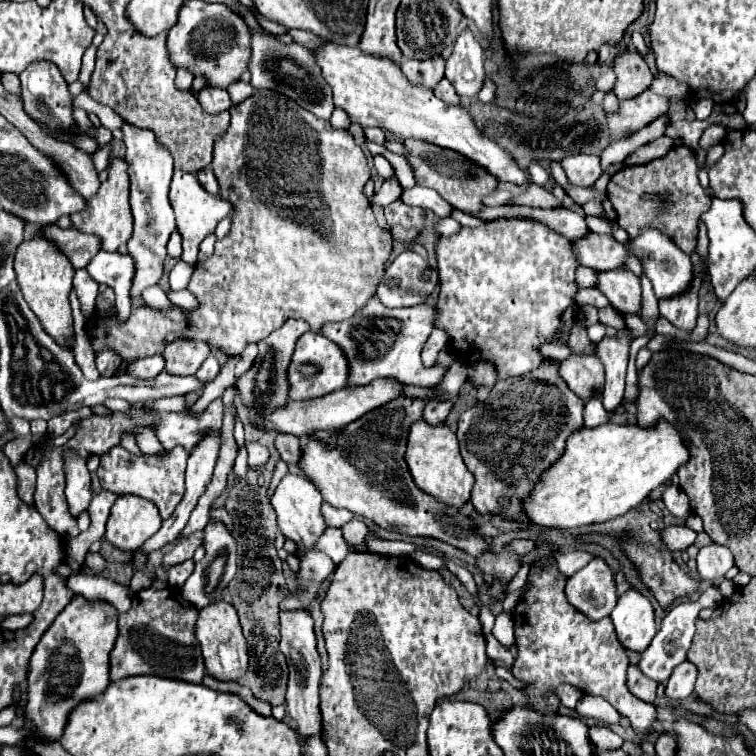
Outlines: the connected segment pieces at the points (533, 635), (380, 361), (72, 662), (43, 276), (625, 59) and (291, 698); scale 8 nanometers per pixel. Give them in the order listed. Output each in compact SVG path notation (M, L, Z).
M538 542L540 558L530 568L528 590L524 598L514 608L514 626L516 626L516 648L518 658L512 666L512 674L526 682L528 686L522 690L528 698L528 704L544 716L558 714L558 698L554 696L554 688L560 684L574 684L584 694L602 696L610 702L620 716L632 722L632 730L638 734L650 734L652 724L656 720L656 706L644 702L636 696L630 696L626 688L626 668L628 656L626 648L618 642L616 630L610 618L592 622L580 610L576 610L564 596L566 578L558 574L556 564L546 570L540 568L540 562L552 558L550 546Z
M370 298L366 306L358 310L350 320L326 324L326 328L322 328L320 334L338 344L344 356L348 356L350 364L348 386L366 386L376 378L394 378L400 384L414 384L414 386L436 386L449 368L437 364L424 368L420 360L424 342L434 330L432 324L434 316L436 308L428 304L392 310L382 306L376 298Z
M76 594L38 642L28 672L26 716L36 724L40 736L58 740L68 712L82 700L98 696L110 684L110 652L118 634L118 610L102 600L86 600Z
M36 236L30 242L24 242L18 246L14 256L14 270L18 274L18 284L22 288L24 300L28 302L32 312L38 316L44 330L52 338L56 338L58 344L66 346L66 340L74 336L72 310L68 302L68 292L72 288L72 278L74 278L74 266L66 258L66 254L62 254L50 240Z
M624 52L622 56L618 56L614 62L614 72L618 78L614 86L614 94L618 100L638 96L654 82L648 64L638 52Z
M280 612L280 626L282 626L282 640L280 652L286 656L290 678L288 678L288 692L286 692L286 712L296 722L294 728L300 732L300 742L306 742L310 736L320 734L320 656L316 650L316 636L314 636L314 620L306 612Z

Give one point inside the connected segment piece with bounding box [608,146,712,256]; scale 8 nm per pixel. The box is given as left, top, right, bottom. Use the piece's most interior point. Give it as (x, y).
(676, 175)

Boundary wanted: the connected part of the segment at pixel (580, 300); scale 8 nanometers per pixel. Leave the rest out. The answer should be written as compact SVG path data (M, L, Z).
M584 288L584 290L578 290L576 294L576 304L578 306L596 306L596 308L606 308L610 306L610 302L606 302L606 298L602 296L602 292L598 292L598 288Z

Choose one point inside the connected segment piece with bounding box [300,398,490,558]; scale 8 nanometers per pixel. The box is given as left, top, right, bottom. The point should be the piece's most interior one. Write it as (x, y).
(366, 473)

